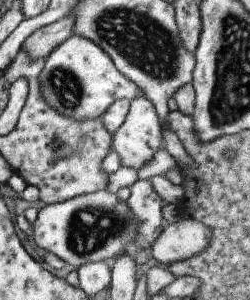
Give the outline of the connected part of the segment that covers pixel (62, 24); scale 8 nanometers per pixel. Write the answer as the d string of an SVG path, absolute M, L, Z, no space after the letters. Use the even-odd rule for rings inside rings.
M65 16L56 22L44 25L35 30L20 47L28 52L33 60L45 59L60 43L73 35L74 16Z

